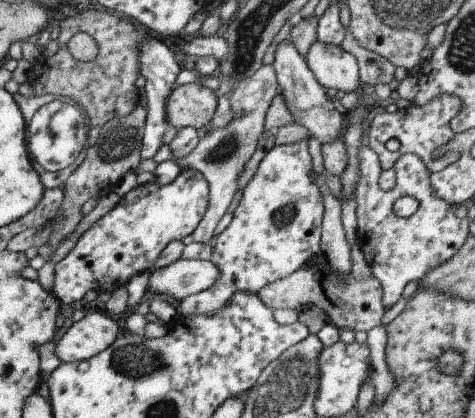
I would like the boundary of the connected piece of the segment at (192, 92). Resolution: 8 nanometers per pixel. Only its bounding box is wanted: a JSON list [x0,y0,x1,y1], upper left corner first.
[167,84,218,129]

